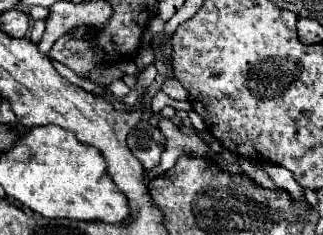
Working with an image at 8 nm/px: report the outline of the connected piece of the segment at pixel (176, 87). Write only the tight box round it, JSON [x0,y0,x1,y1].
[162,80,188,100]

